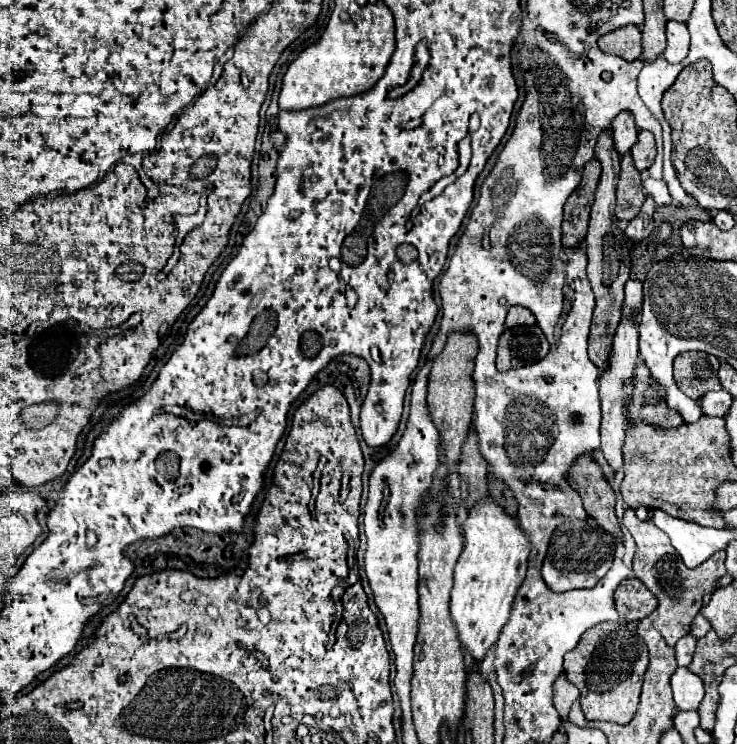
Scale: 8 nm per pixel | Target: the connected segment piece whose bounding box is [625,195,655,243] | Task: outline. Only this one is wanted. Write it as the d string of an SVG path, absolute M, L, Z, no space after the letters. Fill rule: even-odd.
M647 195L643 205L641 205L639 215L635 219L631 219L627 229L625 229L627 239L631 239L633 243L639 243L639 241L647 239L651 235L653 227L655 227L653 225L653 213L655 213L655 201L653 201L651 195Z

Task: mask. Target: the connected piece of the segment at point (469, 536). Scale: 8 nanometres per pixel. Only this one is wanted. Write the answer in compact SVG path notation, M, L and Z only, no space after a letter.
M489 497L487 503L479 503L475 511L469 511L465 521L465 549L461 551L457 565L455 565L455 585L451 589L451 621L457 627L461 647L471 653L475 663L481 663L487 651L497 643L503 625L509 619L515 593L521 587L527 571L527 557L529 557L529 539L519 531L515 519L507 517L503 509Z

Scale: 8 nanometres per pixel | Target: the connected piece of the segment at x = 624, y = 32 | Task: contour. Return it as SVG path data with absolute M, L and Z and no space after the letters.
M625 25L621 29L615 29L613 33L607 33L599 39L599 47L605 53L619 55L627 61L639 59L641 55L641 31L637 25Z

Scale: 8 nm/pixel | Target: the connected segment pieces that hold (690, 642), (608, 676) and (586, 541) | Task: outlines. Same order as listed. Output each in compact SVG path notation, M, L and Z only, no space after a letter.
M690 634L681 638L675 645L676 661L680 667L688 667L695 652L697 640Z
M607 621L585 631L577 647L565 655L563 673L579 689L581 707L589 721L629 723L639 705L643 673L647 669L647 645L625 621Z
M593 519L567 521L559 525L551 535L551 543L549 543L547 557L543 561L541 577L545 585L555 593L563 593L571 589L587 589L605 577L611 563L613 563L611 535L607 535Z

